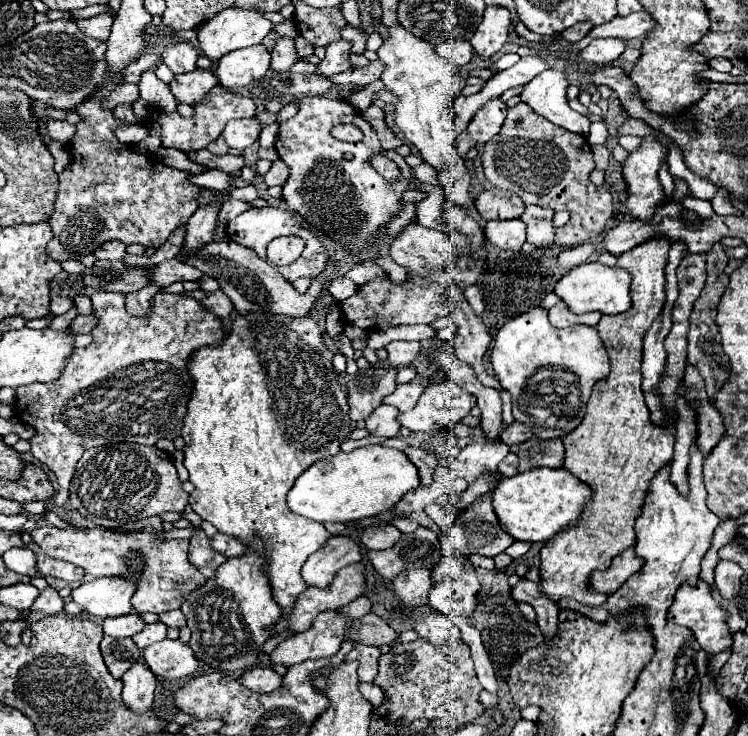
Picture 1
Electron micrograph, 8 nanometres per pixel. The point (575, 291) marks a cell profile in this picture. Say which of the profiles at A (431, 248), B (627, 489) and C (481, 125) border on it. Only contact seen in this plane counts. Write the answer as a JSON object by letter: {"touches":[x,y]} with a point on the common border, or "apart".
{"A":"apart","B":{"touches":[629,292]},"C":"apart"}

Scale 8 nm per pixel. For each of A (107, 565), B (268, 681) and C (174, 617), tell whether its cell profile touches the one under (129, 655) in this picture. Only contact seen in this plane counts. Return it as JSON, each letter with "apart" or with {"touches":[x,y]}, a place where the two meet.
{"A":"apart","B":"apart","C":"apart"}

